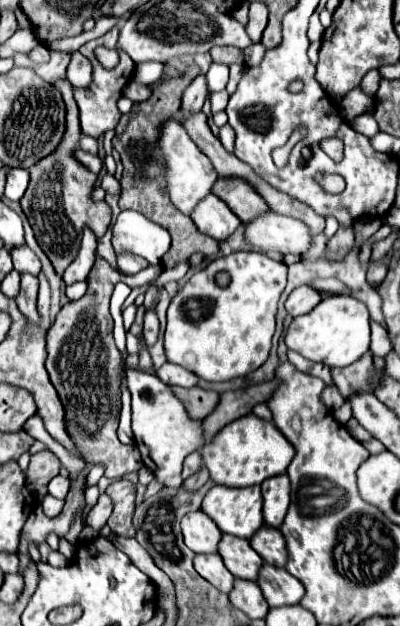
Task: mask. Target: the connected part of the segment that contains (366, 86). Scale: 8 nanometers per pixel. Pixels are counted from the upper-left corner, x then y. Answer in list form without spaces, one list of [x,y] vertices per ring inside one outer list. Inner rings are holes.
[[[373,69],[373,71],[369,71],[365,77],[363,77],[363,81],[361,81],[361,89],[363,89],[363,93],[365,95],[369,95],[369,97],[373,97],[375,93],[377,93],[377,89],[379,89],[379,71],[377,69]]]

